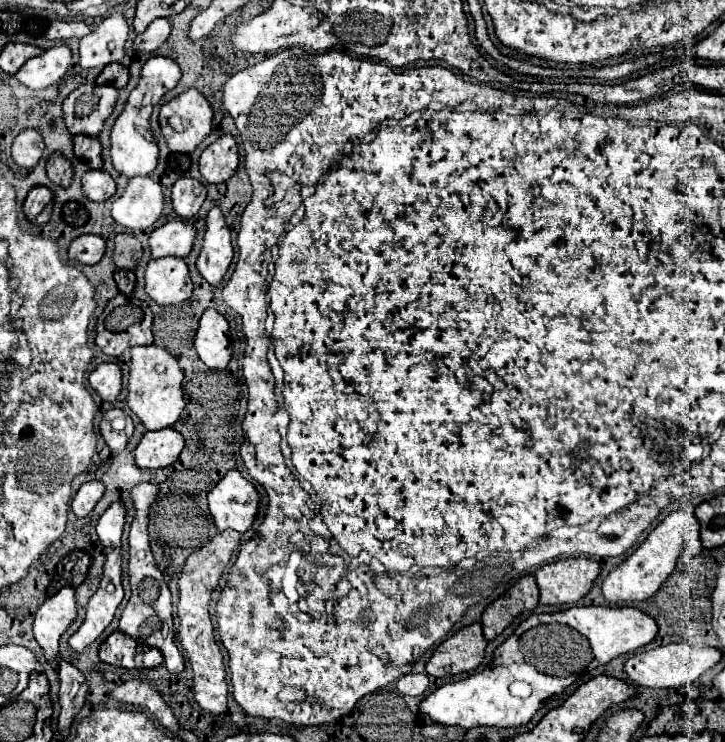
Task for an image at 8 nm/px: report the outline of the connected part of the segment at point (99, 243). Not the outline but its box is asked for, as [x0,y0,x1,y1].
[69,235,107,265]

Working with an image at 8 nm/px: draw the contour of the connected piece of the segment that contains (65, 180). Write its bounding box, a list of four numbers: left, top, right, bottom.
[47,153,73,187]

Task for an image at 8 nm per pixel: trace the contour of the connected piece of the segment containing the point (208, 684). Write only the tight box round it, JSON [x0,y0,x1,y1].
[179,531,241,713]

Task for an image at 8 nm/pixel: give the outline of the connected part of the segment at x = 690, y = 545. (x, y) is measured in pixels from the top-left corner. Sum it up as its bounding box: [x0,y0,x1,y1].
[603,509,703,603]

